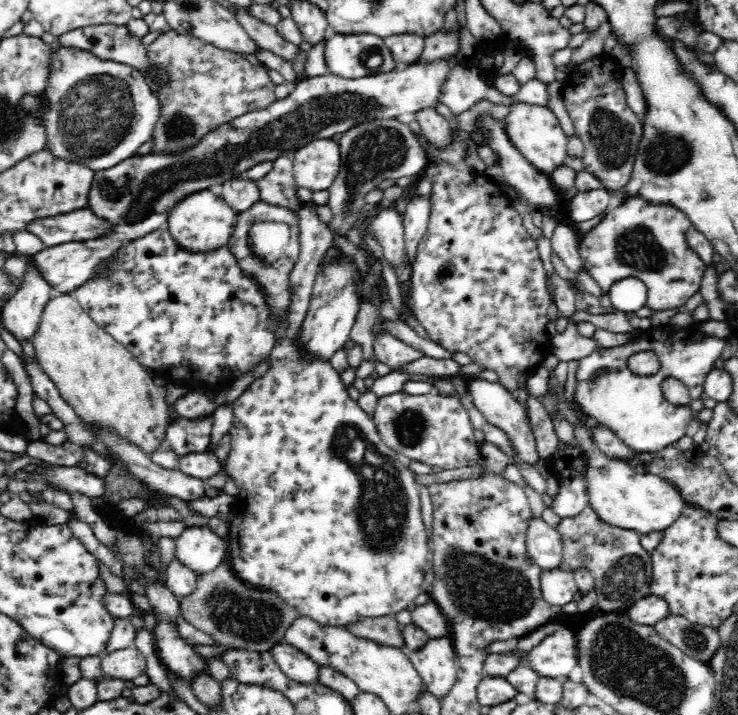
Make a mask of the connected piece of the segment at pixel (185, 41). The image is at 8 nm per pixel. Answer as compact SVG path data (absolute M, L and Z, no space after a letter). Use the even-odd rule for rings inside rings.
M165 29L146 46L145 54L150 72L146 72L143 76L153 87L160 104L159 115L150 139L152 142L150 153L164 156L182 154L198 146L204 136L208 136L222 124L230 124L230 121L248 112L262 112L277 100L274 93L275 84L264 65L250 64L240 54L205 43L192 35L183 35L178 31ZM160 77L165 77L163 83L156 81Z

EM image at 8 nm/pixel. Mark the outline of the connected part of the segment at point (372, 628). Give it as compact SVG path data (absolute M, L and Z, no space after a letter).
M394 616L366 617L354 623L346 623L342 626L354 636L370 639L382 645L390 645L394 648L404 649L403 636L401 635L400 624Z

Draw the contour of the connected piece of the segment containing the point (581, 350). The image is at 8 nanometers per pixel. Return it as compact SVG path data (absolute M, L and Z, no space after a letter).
M570 321L563 332L557 332L551 338L551 344L557 348L555 355L560 361L577 362L588 356L594 349L596 342L593 338L580 334L576 329L577 322Z

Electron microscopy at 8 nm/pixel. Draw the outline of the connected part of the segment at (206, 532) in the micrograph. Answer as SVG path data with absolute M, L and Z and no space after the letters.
M208 525L191 526L176 540L176 558L186 568L198 573L213 571L229 553L227 538L220 538Z

